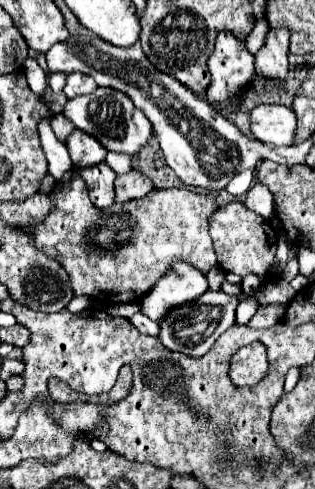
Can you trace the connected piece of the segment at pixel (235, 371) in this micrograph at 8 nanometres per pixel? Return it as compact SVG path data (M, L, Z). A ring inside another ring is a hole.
M252 342L244 348L240 348L230 358L228 376L234 386L256 386L264 376L268 374L268 358L266 348L262 342Z

